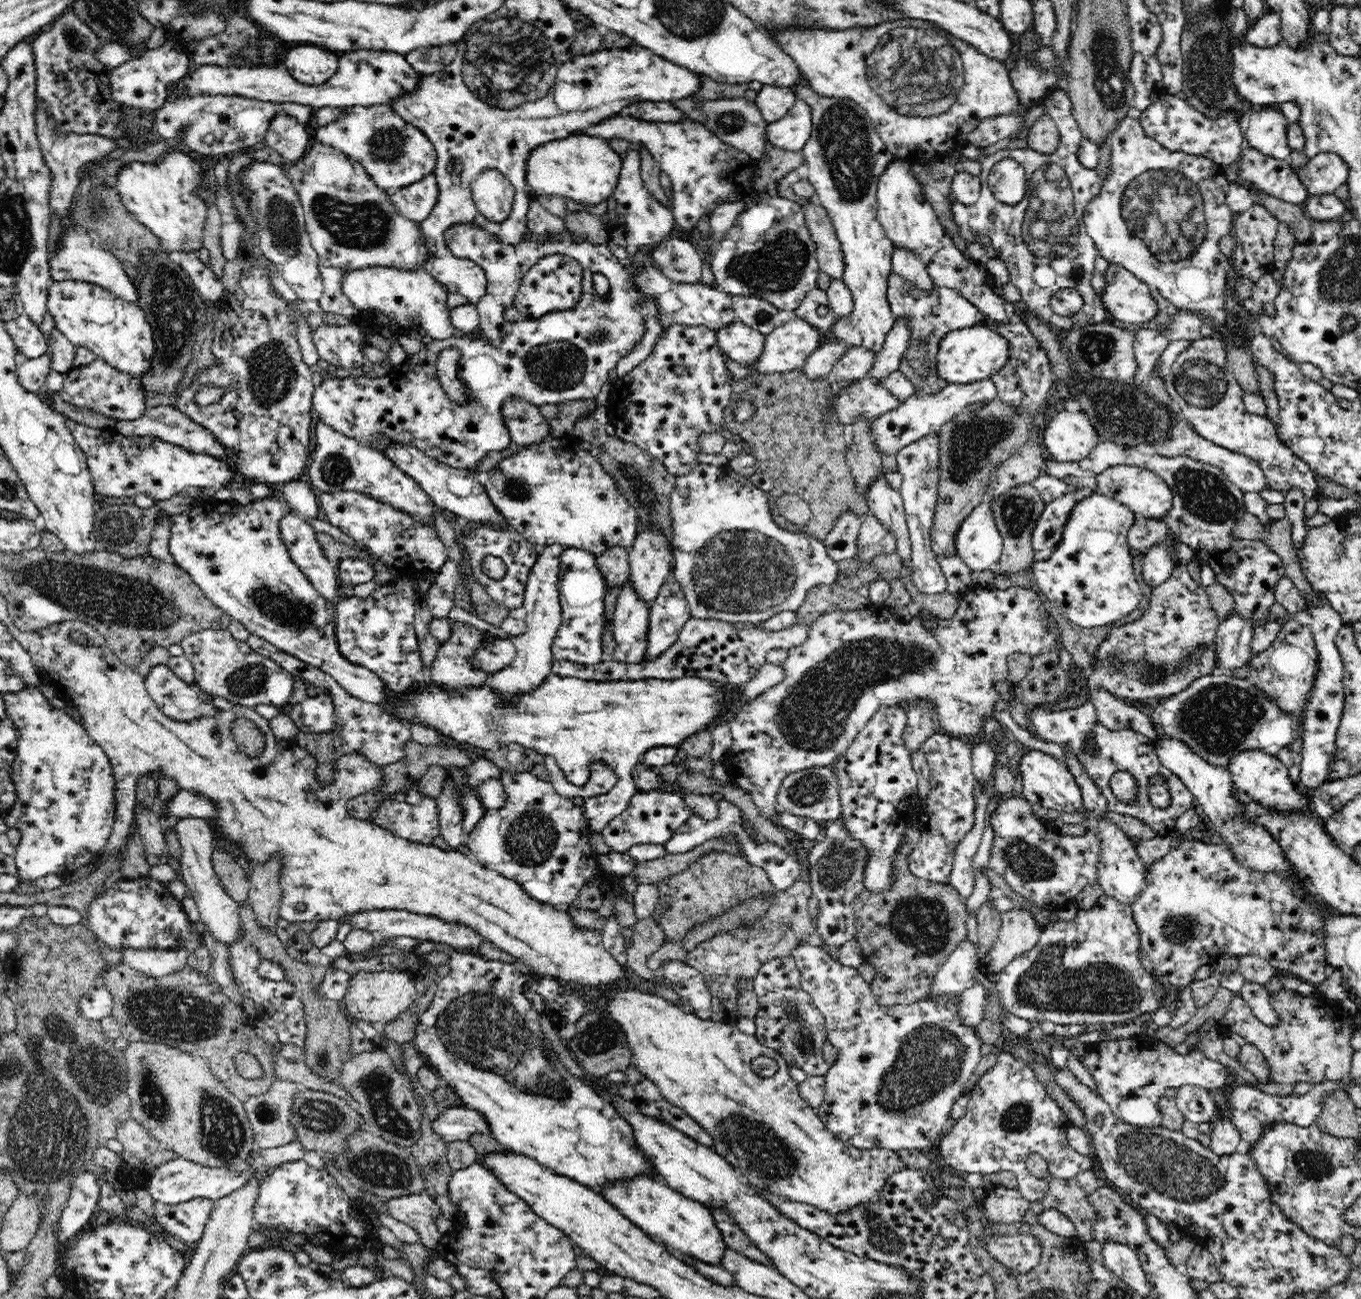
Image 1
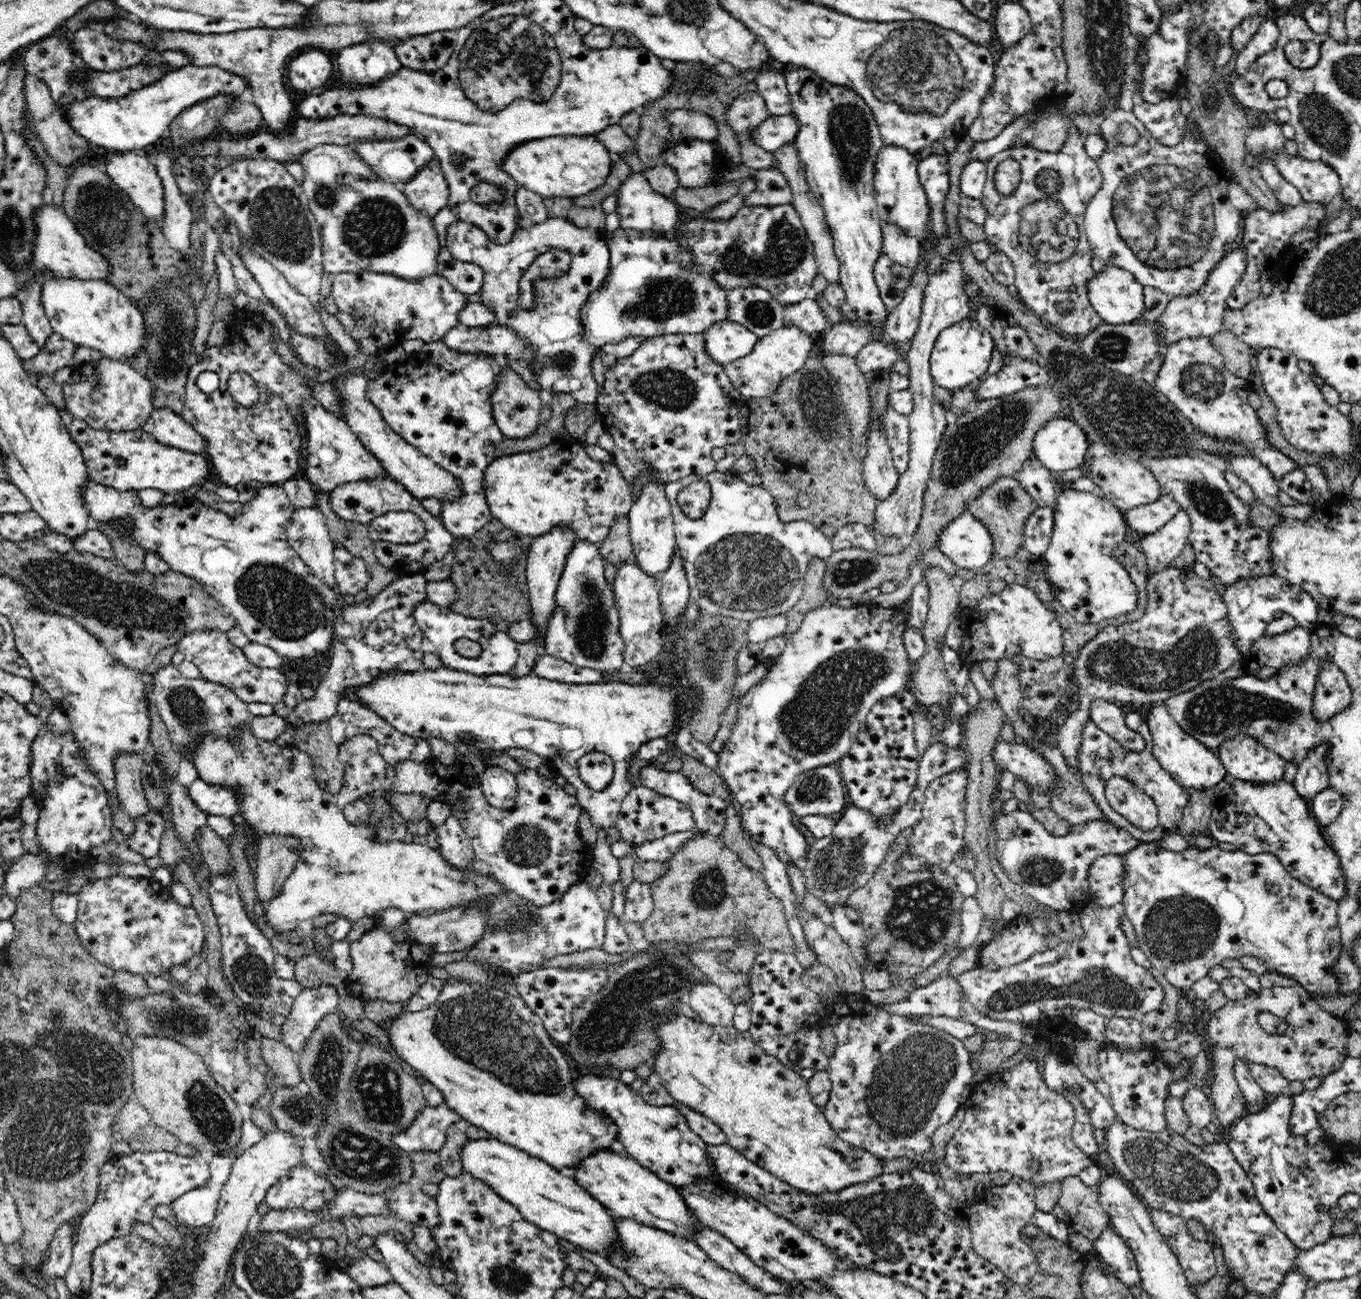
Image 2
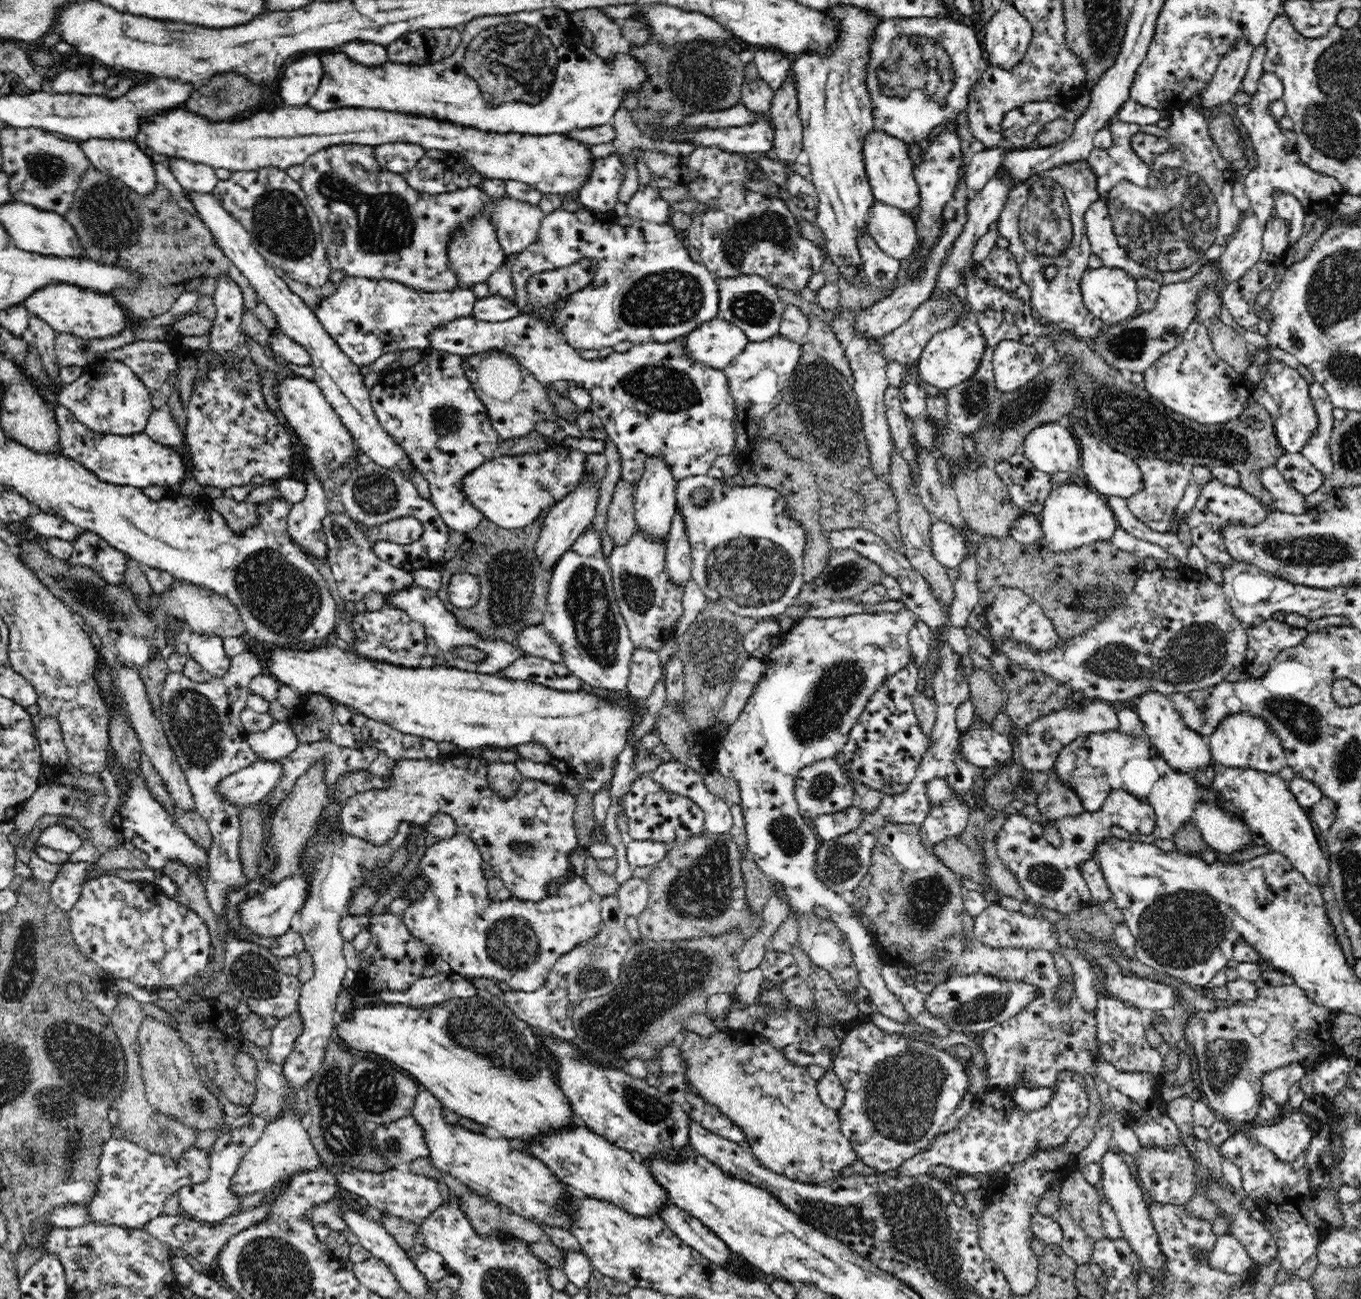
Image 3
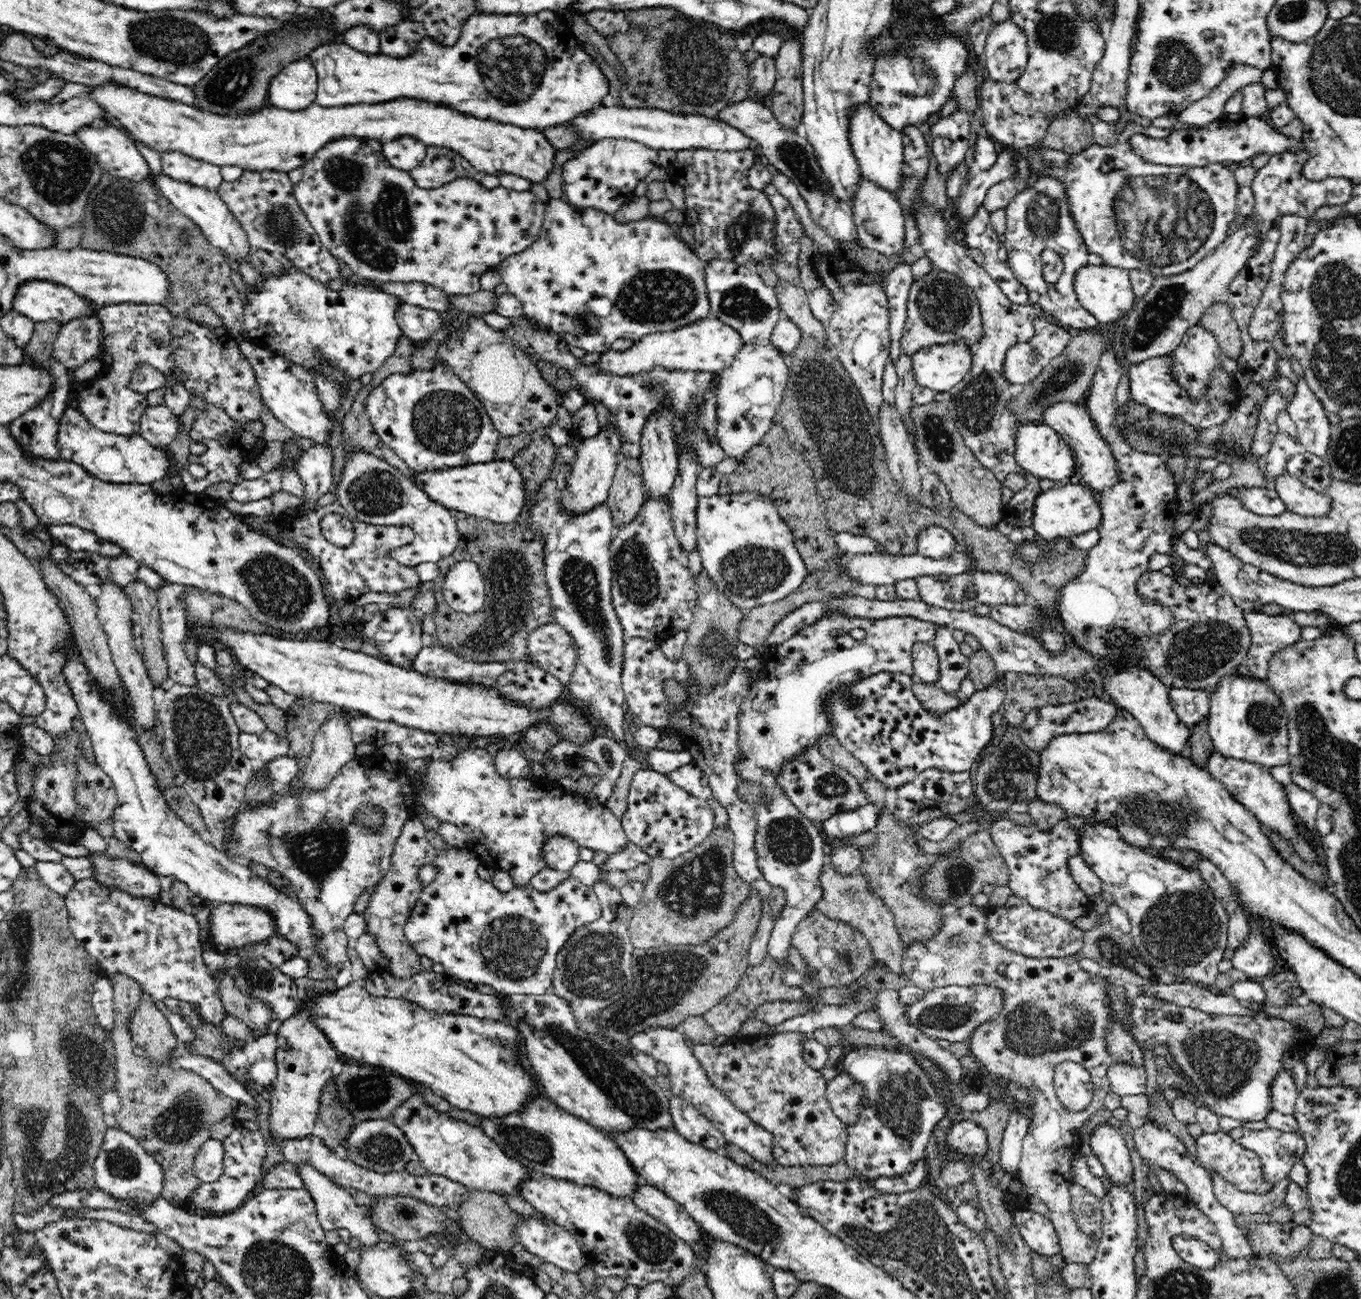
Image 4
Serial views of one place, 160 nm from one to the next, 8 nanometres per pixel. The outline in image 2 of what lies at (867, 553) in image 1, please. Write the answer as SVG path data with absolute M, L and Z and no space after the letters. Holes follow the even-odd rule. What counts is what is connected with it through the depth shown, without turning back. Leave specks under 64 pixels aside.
M953 247L950 258L942 272L929 278L924 289L919 327L910 341L910 348L906 354L909 368L909 389L914 395L914 411L907 416L910 429L908 468L899 476L899 482L891 495L883 501L879 501L874 514L876 515L876 525L871 527L873 532L876 532L876 528L877 532L889 537L902 538L906 534L914 535L916 533L921 521L923 496L927 489L934 454L942 440L944 428L948 424L946 421L947 410L935 400L933 395L936 384L930 370L931 352L942 330L961 320L968 319L968 314L970 314L968 295L964 291L964 278L967 275L959 260L958 251L954 251Z

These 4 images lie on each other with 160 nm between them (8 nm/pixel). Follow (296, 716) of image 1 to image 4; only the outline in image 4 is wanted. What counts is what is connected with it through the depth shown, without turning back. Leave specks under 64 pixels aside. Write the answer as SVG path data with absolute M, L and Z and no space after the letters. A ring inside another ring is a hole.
M383 608L370 622L360 621L355 627L378 644L390 664L408 668L423 648L422 622L411 610Z

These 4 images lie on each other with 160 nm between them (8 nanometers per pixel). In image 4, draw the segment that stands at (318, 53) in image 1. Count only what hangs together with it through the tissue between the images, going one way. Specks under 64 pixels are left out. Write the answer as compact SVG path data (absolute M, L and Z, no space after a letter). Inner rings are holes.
M308 58L288 64L269 84L268 100L271 106L299 111L308 108L316 100L316 70Z

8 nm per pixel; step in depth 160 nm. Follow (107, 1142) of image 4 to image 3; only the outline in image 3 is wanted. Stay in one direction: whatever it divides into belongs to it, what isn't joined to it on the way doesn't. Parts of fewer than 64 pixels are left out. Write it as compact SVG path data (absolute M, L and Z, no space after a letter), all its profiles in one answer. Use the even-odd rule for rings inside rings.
M110 1137L107 1141L98 1164L97 1190L87 1204L88 1213L91 1214L88 1224L114 1224L121 1228L143 1229L150 1220L162 1214L164 1201L170 1193L176 1193L183 1186L208 1180L208 1150L192 1147L183 1158L172 1161L124 1138Z

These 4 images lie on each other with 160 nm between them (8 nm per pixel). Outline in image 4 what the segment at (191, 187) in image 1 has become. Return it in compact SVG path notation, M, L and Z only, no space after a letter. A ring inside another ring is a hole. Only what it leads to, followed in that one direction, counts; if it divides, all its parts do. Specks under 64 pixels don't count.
M117 123L92 125L90 128L83 128L76 132L76 135L89 149L89 152L92 152L92 155L95 156L104 173L134 182L142 182L141 180L152 174L149 165L136 147L135 140L125 134Z

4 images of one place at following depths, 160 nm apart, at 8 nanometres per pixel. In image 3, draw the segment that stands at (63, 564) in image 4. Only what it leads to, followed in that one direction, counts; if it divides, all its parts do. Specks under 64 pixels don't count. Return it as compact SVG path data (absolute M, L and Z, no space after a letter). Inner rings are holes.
M82 529L72 544L72 554L66 560L68 564L94 568L108 584L124 582L124 573L128 568L128 556L125 553L112 548L103 538L89 530Z

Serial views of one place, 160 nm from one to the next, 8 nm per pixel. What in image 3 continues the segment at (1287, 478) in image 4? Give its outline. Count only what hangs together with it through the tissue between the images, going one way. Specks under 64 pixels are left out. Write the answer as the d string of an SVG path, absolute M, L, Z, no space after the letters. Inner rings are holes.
M1275 466L1264 468L1259 477L1266 492L1272 495L1276 511L1296 514L1309 510L1304 494L1296 491L1296 487L1292 487Z

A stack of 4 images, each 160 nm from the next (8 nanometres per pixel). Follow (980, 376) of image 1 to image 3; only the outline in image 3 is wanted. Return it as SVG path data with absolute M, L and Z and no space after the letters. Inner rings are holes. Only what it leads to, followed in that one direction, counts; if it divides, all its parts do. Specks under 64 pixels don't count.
M971 317L960 320L958 324L949 325L930 338L918 359L917 372L922 380L945 392L967 381L976 372L985 348L986 341L979 325Z

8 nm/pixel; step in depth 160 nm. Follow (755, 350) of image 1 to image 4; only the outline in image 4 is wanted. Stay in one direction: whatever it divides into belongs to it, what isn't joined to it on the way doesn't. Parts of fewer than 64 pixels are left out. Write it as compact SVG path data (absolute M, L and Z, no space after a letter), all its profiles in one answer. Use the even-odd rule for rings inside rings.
M708 316L702 320L677 328L675 331L655 332L643 336L639 341L634 341L629 349L620 351L608 349L602 353L597 364L603 372L624 376L625 373L637 374L648 372L649 369L661 366L668 369L679 369L686 372L716 372L724 370L740 348L743 340L735 328L728 326L714 316Z

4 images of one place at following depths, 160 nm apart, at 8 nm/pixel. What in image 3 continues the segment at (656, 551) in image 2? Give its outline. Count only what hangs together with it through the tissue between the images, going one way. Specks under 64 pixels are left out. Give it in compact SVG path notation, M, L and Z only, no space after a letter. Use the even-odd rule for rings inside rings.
M656 455L649 456L641 479L633 487L634 519L636 528L648 539L667 540L667 534L676 512L676 482L668 465Z

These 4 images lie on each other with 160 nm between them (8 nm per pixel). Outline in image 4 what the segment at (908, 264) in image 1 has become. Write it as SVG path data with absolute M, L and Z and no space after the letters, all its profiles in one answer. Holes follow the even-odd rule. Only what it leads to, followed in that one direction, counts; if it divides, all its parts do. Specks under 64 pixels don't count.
M862 177L860 190L856 192L855 203L852 204L853 219L857 228L857 238L861 246L876 250L884 256L900 255L904 252L905 212L900 202L888 190L874 185L870 179Z

